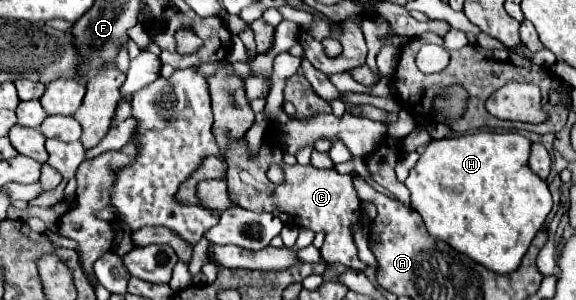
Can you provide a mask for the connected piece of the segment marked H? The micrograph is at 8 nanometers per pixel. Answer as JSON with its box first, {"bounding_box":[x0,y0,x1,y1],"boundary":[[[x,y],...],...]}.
{"bounding_box":[405,131,553,273],"boundary":[[[481,131],[453,139],[435,139],[427,145],[415,169],[405,179],[405,187],[411,191],[411,207],[423,217],[423,223],[433,237],[447,241],[453,249],[467,253],[473,261],[479,261],[495,273],[511,273],[519,267],[525,251],[553,207],[547,183],[527,165],[529,153],[531,141],[519,133]]]}

